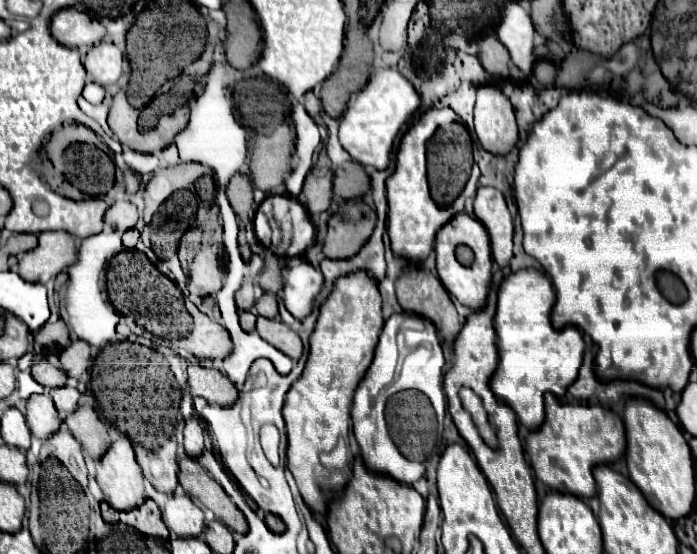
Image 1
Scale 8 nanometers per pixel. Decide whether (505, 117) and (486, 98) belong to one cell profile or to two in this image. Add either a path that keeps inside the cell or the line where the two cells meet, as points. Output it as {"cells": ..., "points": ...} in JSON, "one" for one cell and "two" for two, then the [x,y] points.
{"cells":"one","points":[[492,111]]}

